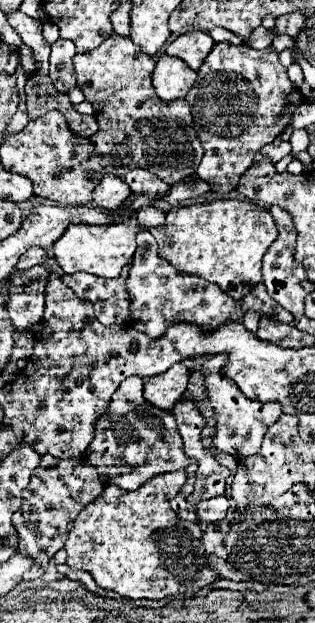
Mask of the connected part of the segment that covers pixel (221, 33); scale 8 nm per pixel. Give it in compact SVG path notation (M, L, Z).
M214 28L214 30L210 30L208 34L214 38L214 42L230 42L230 44L234 44L234 46L240 46L240 44L242 44L242 40L240 40L234 32L230 32L230 30L226 30L226 28Z

